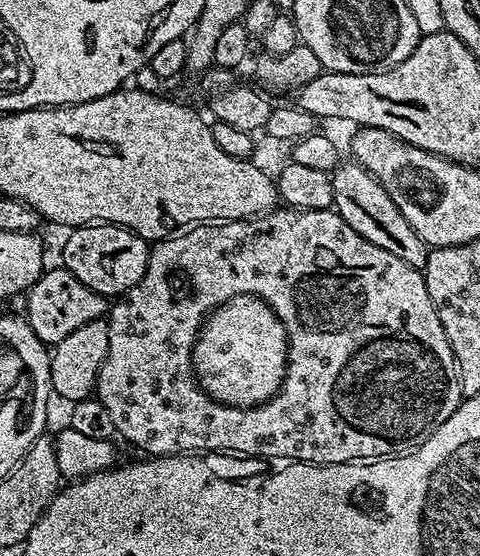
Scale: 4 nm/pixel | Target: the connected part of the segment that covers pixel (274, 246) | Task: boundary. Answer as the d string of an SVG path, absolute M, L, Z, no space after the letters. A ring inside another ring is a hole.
M275 208L269 214L259 214L256 218L241 218L235 222L219 221L217 224L195 224L189 228L183 229L181 232L175 233L169 238L163 238L155 241L150 246L150 259L146 265L144 276L140 276L140 280L133 286L131 290L126 291L117 299L118 302L109 307L108 321L108 356L104 356L104 364L98 373L98 384L96 387L96 397L104 404L104 408L108 408L109 414L112 416L112 424L116 424L116 435L119 439L123 438L126 442L131 442L141 453L146 456L165 456L167 454L184 454L187 452L206 452L202 450L231 450L234 454L255 454L258 458L286 458L291 463L308 462L312 466L331 466L332 464L340 464L341 462L360 462L363 460L373 460L376 458L392 458L399 454L409 454L411 450L415 450L420 444L424 444L424 440L428 440L428 436L432 436L432 432L436 432L436 428L440 428L440 424L444 424L444 420L448 420L448 416L452 416L452 412L456 412L456 408L462 402L464 397L462 393L462 385L460 384L460 376L458 375L458 365L454 359L452 348L448 344L448 336L444 336L444 324L440 324L440 316L436 312L436 308L432 304L432 296L428 296L428 288L426 287L426 275L421 269L412 264L404 264L404 260L400 260L400 256L392 256L392 252L384 252L384 248L376 248L376 244L372 244L368 240L364 240L364 236L360 236L360 232L356 232L352 228L348 228L348 224L339 216L337 210L331 208L329 210L296 210L293 208ZM242 294L255 294L260 300L264 300L276 312L276 316L284 324L286 329L286 339L290 347L288 348L288 356L286 357L286 375L282 381L282 386L266 402L261 402L259 406L225 406L223 402L215 402L213 398L209 398L203 392L201 386L198 385L198 379L194 376L194 345L198 339L198 332L202 328L203 322L209 318L210 313L217 308L223 306L228 300L240 297Z

